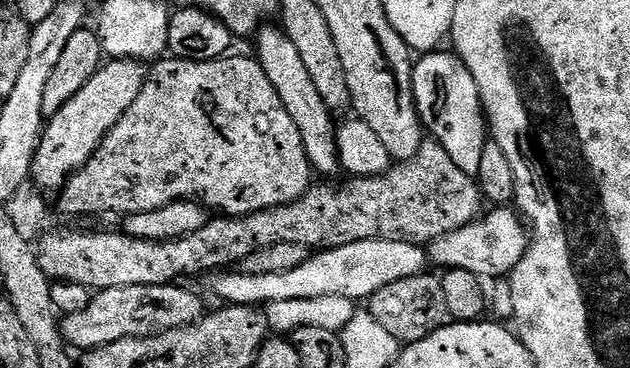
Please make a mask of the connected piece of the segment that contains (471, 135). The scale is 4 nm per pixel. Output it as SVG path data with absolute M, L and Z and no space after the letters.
M428 52L414 64L413 95L417 112L420 113L422 126L432 138L440 141L455 165L463 173L475 177L489 135L484 107L475 79L465 63L455 53L443 52Z

